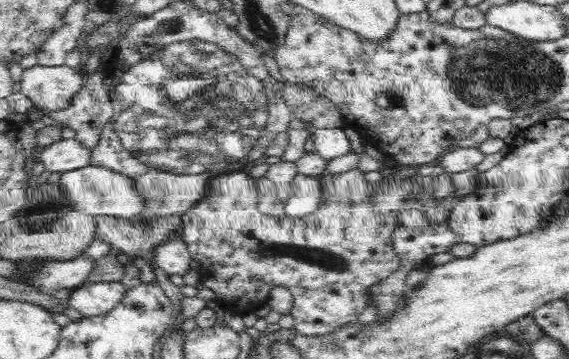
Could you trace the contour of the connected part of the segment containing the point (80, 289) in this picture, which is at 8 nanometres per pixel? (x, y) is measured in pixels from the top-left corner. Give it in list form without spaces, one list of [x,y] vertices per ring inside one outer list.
[[[122,282],[82,284],[72,289],[68,301],[83,317],[105,315],[113,307],[119,307],[126,290]]]

